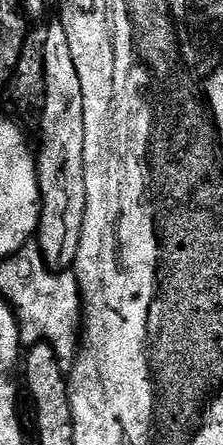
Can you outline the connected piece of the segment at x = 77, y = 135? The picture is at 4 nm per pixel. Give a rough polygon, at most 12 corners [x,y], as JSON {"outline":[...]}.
{"outline":[[59,21],[45,31],[37,244],[74,268],[85,221],[85,97]]}

